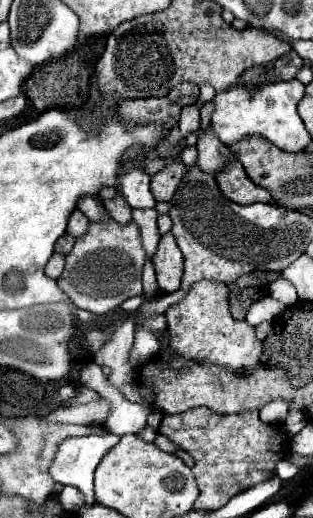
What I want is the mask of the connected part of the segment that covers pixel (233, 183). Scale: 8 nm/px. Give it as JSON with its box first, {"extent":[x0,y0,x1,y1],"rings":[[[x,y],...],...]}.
{"extent":[217,160,273,204],"rings":[[[233,160],[233,164],[229,164],[229,168],[225,168],[225,172],[221,172],[221,176],[217,176],[217,184],[219,184],[221,192],[237,204],[253,204],[253,202],[273,204],[273,198],[269,196],[269,192],[255,186],[247,178],[243,166],[237,160]]]}

